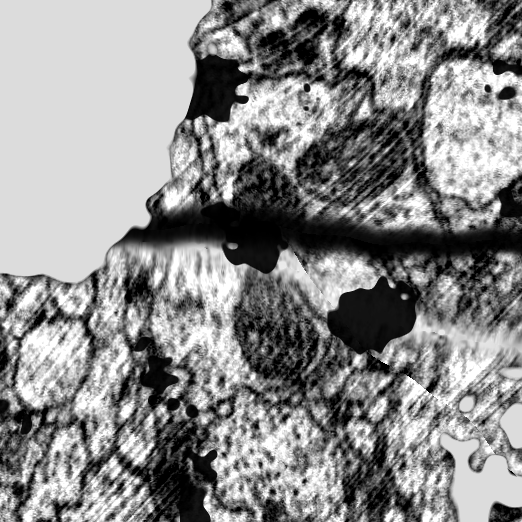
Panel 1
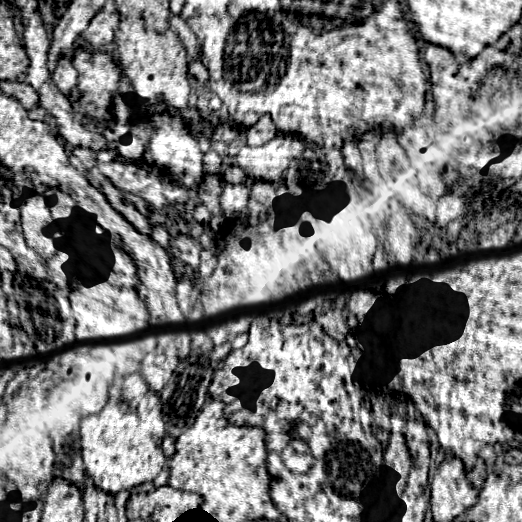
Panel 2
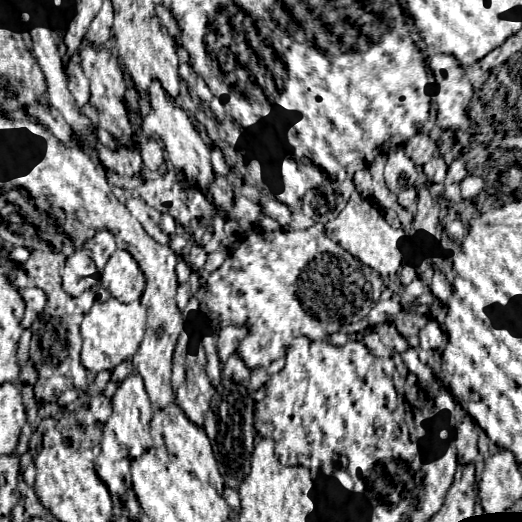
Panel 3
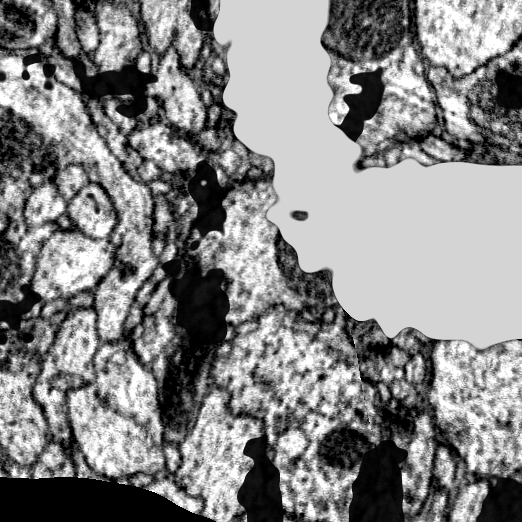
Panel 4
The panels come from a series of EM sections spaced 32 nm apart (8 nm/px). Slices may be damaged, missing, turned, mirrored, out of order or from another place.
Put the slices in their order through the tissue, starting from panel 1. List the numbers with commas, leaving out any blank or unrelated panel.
1, 2, 3, 4

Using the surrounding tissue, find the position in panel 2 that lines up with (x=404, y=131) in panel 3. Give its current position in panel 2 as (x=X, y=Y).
(x=398, y=116)

